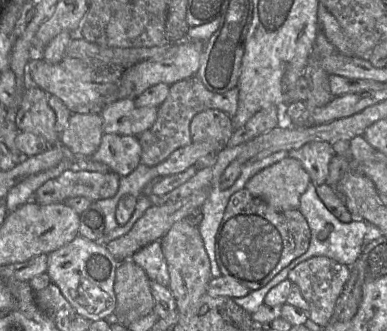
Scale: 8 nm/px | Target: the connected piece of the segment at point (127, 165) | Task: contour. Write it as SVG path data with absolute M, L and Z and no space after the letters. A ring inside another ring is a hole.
M104 133L98 149L91 156L94 160L106 164L119 176L127 176L141 163L142 147L138 136Z

